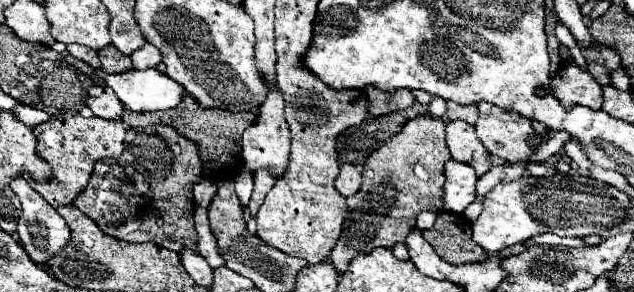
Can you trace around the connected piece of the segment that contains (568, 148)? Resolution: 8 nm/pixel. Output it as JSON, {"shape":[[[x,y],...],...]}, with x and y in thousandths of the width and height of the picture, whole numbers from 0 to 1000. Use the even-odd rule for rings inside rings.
{"shape":[[[897,476],[897,483],[891,483],[888,517],[891,517],[891,531],[901,538],[916,579],[932,579],[935,558],[926,545],[926,531],[923,531],[923,517],[920,517],[920,497],[916,497],[910,476]]]}

